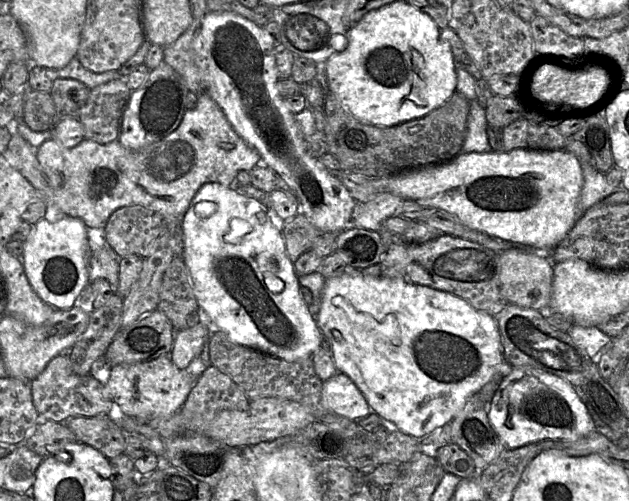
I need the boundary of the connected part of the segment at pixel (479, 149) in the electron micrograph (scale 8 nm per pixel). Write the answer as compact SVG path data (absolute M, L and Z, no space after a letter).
M478 100L470 101L467 133L462 152L485 153L490 151L487 127L485 109Z

